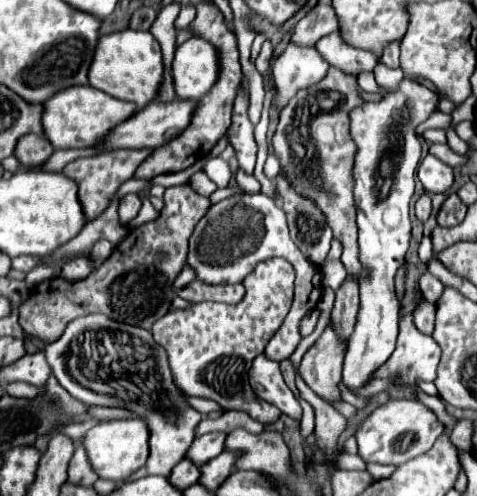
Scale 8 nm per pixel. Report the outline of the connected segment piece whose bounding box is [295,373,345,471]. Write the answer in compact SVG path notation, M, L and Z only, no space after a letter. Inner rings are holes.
M297 373L297 389L301 393L301 397L305 401L309 401L315 409L315 437L317 437L317 445L325 451L327 455L327 467L333 471L333 465L331 461L335 461L337 455L333 455L335 451L335 445L337 445L337 437L343 433L345 429L345 417L335 411L331 405L327 405L323 399L319 399L307 385L305 381L299 377Z

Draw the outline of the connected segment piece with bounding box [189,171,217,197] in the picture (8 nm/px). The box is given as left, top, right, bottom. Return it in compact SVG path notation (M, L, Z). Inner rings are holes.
M199 171L199 173L195 173L193 177L191 177L191 187L199 193L199 195L203 195L203 197L209 197L215 189L217 189L217 185L203 173L203 171Z

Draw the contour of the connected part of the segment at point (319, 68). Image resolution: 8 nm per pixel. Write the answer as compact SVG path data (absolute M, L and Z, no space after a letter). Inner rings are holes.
M289 43L287 49L277 57L273 65L277 97L275 105L283 107L287 101L307 85L313 85L325 77L329 63L323 61L317 47L303 47L297 43Z

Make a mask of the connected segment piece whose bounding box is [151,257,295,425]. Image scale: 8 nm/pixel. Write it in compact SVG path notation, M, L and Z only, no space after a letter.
M271 259L271 261L263 261L255 267L253 273L249 273L243 281L245 289L247 289L247 297L243 301L239 301L237 305L223 305L223 303L195 303L189 309L173 309L171 313L163 315L161 319L157 319L153 323L153 337L159 345L163 345L167 349L169 355L169 365L175 377L175 383L179 385L179 389L183 389L183 393L195 395L195 397L205 397L205 399L213 399L217 403L223 405L223 409L237 409L237 411L245 411L249 415L253 415L257 421L261 421L263 425L271 425L275 423L281 413L279 409L275 409L275 405L261 401L251 385L249 385L249 369L251 363L257 355L261 355L267 347L267 343L271 341L271 337L275 335L275 331L279 329L279 325L283 323L291 301L293 301L293 279L295 273L291 269L291 265L287 265L287 261L283 259Z

